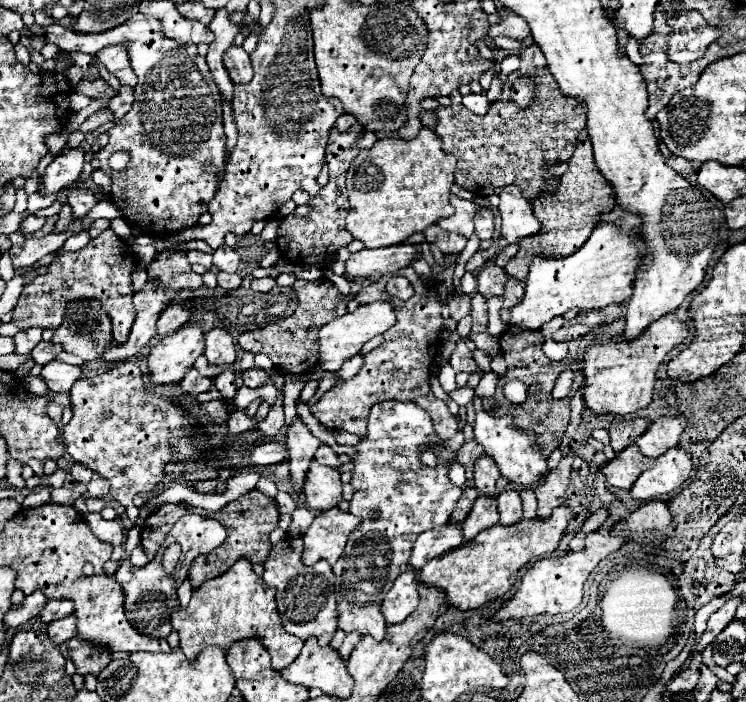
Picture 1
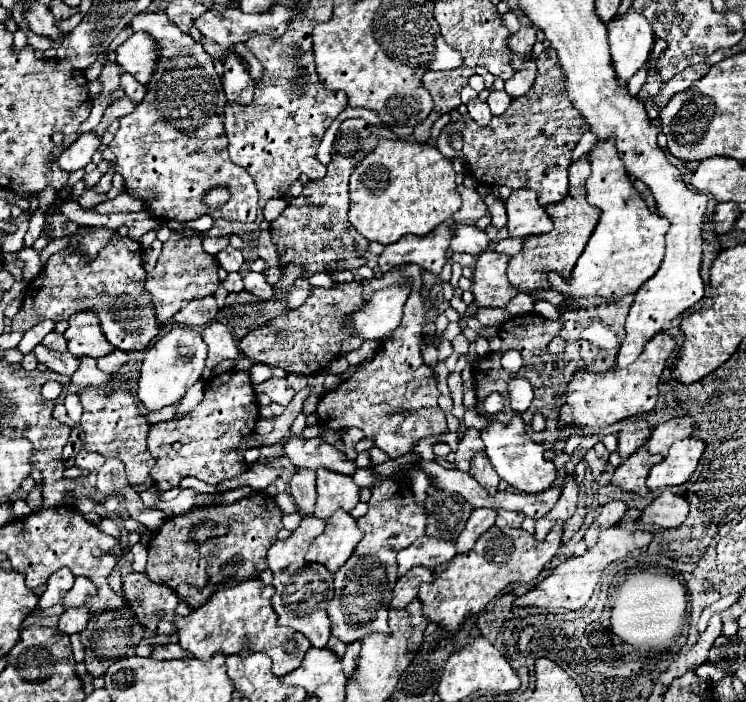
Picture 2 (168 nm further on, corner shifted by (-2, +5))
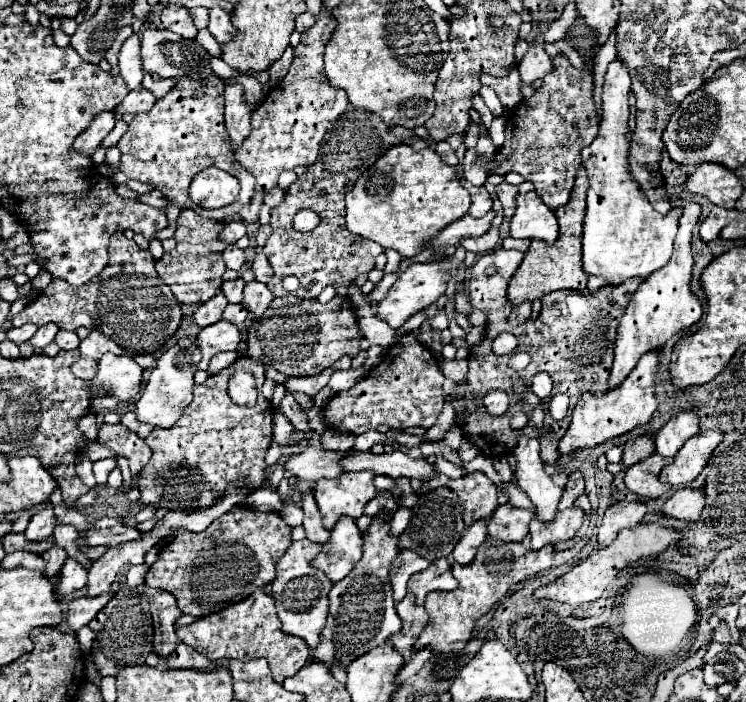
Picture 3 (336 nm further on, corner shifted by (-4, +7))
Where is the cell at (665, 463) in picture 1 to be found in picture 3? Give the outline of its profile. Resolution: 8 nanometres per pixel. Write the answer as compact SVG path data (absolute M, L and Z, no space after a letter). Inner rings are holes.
M700 431L696 435L692 435L676 453L674 461L670 465L666 465L660 471L660 481L680 487L686 485L690 481L694 481L702 467L706 465L708 457L712 455L712 451L716 449L716 445L722 441L722 431Z

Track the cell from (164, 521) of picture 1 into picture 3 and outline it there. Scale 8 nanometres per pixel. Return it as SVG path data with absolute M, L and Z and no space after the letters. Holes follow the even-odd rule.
M236 505L212 521L206 531L180 531L170 543L166 543L160 549L158 561L148 569L146 585L172 593L182 613L194 617L216 613L274 579L274 565L292 543L290 531L292 527L284 523L280 513L264 513Z

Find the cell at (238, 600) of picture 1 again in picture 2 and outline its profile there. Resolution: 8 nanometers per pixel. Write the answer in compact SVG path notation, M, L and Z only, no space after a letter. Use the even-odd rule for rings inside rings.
M248 579L246 583L238 583L234 587L222 587L222 591L218 591L218 595L212 595L210 603L206 603L206 607L200 607L200 611L192 611L188 617L176 617L174 625L180 637L178 643L200 661L208 661L214 653L244 653L244 657L248 657L260 651L272 659L274 675L288 675L290 671L300 667L304 653L310 649L310 641L304 635L298 635L294 629L280 627L276 623L276 615L270 605L272 595L274 587L266 587L260 579Z

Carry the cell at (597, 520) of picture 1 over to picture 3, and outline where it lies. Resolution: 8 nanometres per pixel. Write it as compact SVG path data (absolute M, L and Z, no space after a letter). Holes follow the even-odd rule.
M618 501L610 505L602 517L602 525L598 527L598 543L608 545L616 533L624 527L634 527L646 515L646 505L642 501Z

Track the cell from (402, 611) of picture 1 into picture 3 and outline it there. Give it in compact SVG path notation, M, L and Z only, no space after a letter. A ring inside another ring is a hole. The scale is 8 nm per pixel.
M446 557L432 563L428 569L416 573L408 581L408 593L414 595L414 603L422 605L426 593L430 591L452 591L458 587L458 581L450 573L450 561Z

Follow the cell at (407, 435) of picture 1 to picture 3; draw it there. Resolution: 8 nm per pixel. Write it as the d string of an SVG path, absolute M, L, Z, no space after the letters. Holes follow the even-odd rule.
M382 509L376 517L372 517L370 527L362 533L364 553L362 559L354 565L352 573L342 581L334 583L330 591L330 613L326 627L322 631L322 643L314 649L312 659L326 663L328 667L338 659L348 665L352 659L368 653L374 647L384 645L384 641L402 629L402 621L394 609L396 601L392 599L392 585L390 585L390 563L400 553L398 541L400 535L390 533L392 511Z

